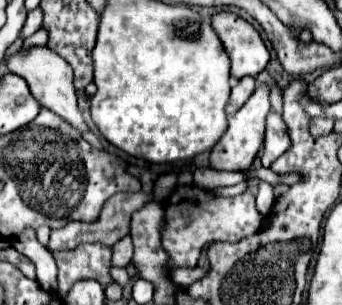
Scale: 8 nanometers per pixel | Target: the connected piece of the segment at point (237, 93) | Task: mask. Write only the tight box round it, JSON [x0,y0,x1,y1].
[226,76,254,114]

